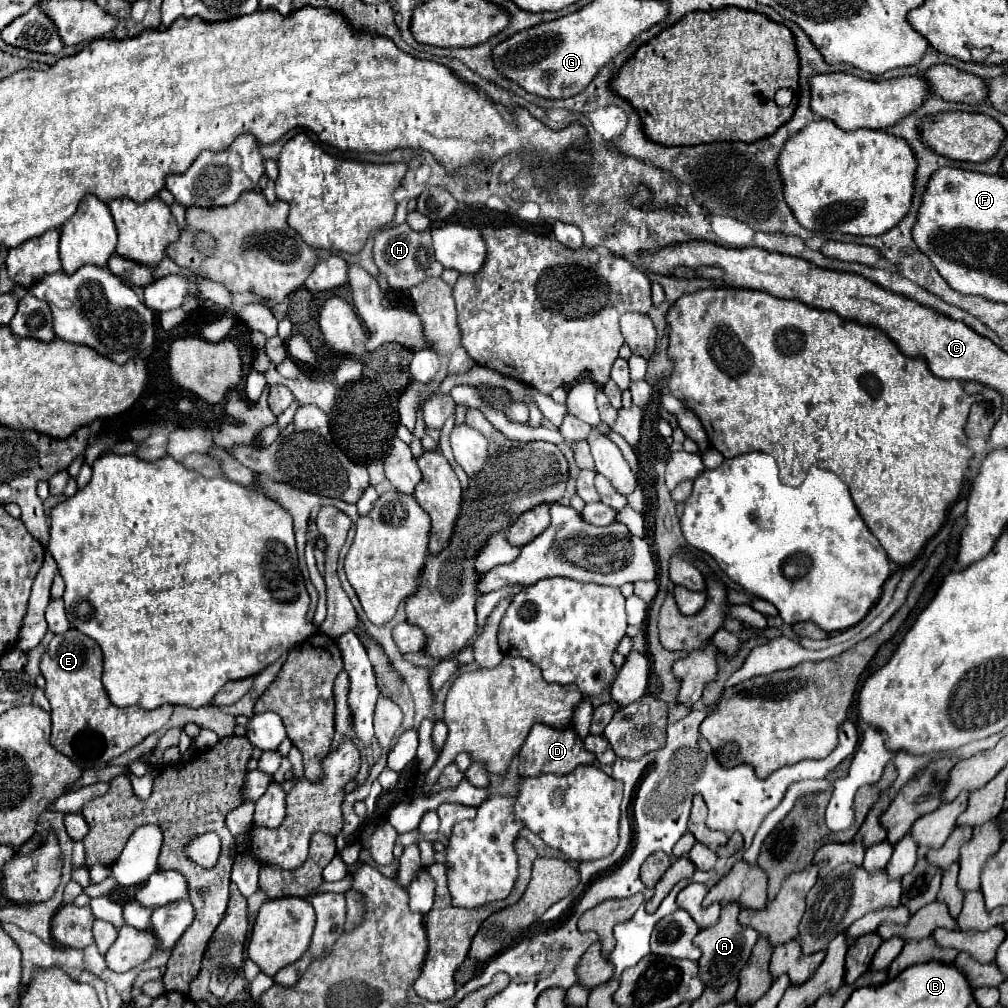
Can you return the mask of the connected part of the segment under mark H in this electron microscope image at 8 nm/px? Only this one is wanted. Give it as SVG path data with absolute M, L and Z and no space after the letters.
M400 224L394 228L384 228L376 234L374 240L374 262L378 266L378 270L384 274L384 278L388 280L390 288L402 290L402 288L412 288L428 278L440 276L442 274L442 266L436 262L434 254L432 254L432 238L430 232L414 232L408 224Z

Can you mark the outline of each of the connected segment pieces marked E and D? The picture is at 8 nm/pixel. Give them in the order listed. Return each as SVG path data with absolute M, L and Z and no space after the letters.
M70 628L66 634L56 634L48 644L40 660L42 676L46 678L46 698L50 700L52 736L50 744L68 756L82 770L102 768L112 758L140 744L148 734L160 730L172 716L174 706L160 706L156 710L144 710L138 706L118 708L110 702L102 686L102 650L100 646Z
M536 724L530 730L520 754L518 754L518 772L522 778L534 778L540 774L568 774L576 766L588 766L594 762L594 754L584 748L584 742L576 736L574 728L556 730L552 726Z

